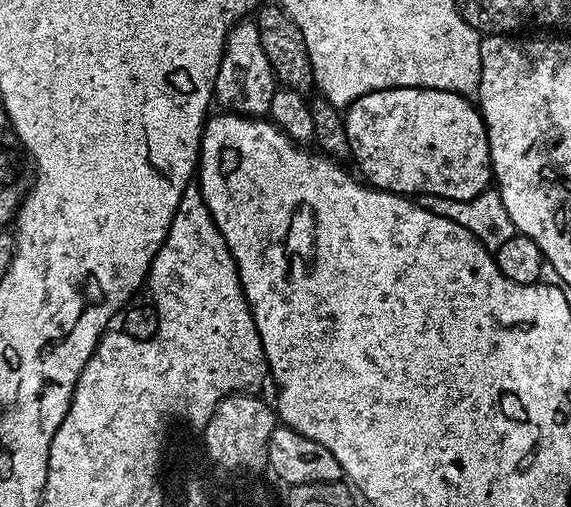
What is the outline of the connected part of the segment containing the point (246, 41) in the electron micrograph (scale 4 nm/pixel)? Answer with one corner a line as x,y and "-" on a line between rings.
255,21
237,22
228,31
228,39
224,45
222,64
218,68
214,98
221,102
225,111
245,116
264,116
269,113
271,100
278,89
274,72
270,68
270,60
266,60
266,48
262,48
262,36
258,32

